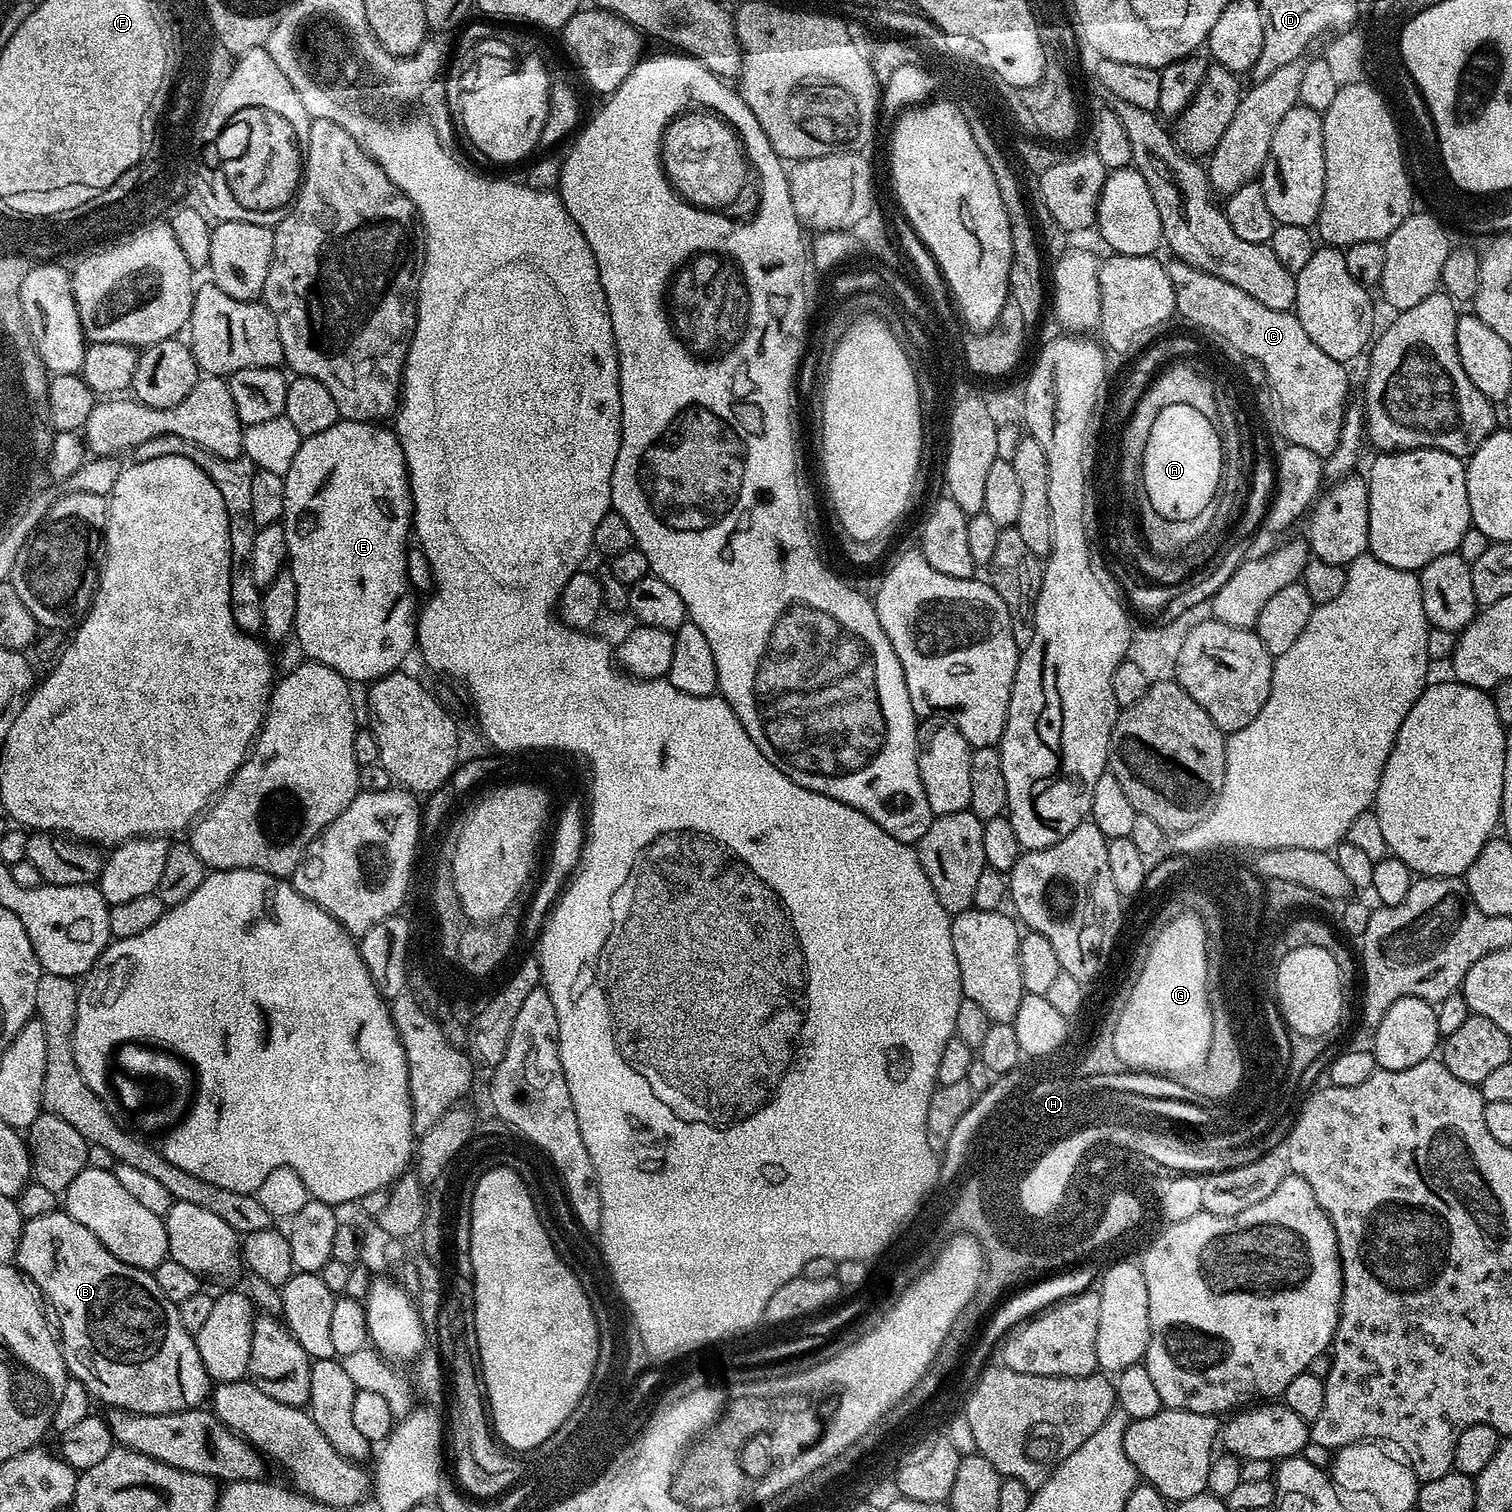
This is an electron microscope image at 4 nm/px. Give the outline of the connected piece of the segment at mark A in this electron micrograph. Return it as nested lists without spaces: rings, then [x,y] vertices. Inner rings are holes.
[[[1188,405],[1167,406],[1158,414],[1146,441],[1145,458],[1142,462],[1141,481],[1143,495],[1148,496],[1150,505],[1164,519],[1191,520],[1202,510],[1213,506],[1222,488],[1225,470],[1224,445],[1221,433],[1213,421]]]

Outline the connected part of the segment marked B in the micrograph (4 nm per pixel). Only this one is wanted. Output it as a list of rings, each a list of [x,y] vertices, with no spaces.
[[[63,1210],[25,1220],[14,1260],[40,1289],[47,1307],[56,1311],[60,1352],[68,1375],[82,1382],[89,1396],[108,1404],[109,1409],[121,1408],[138,1414],[184,1412],[187,1408],[201,1407],[209,1399],[214,1382],[208,1377],[202,1354],[198,1354],[195,1335],[182,1326],[177,1304],[162,1294],[149,1269],[135,1268],[114,1258],[82,1222],[74,1222]]]

